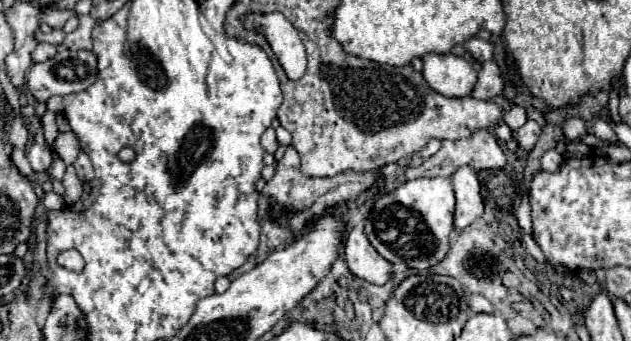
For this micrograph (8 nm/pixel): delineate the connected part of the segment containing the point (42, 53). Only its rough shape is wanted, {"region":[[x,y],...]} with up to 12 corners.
{"region":[[39,42],[33,62],[49,60],[57,54],[55,46]]}

